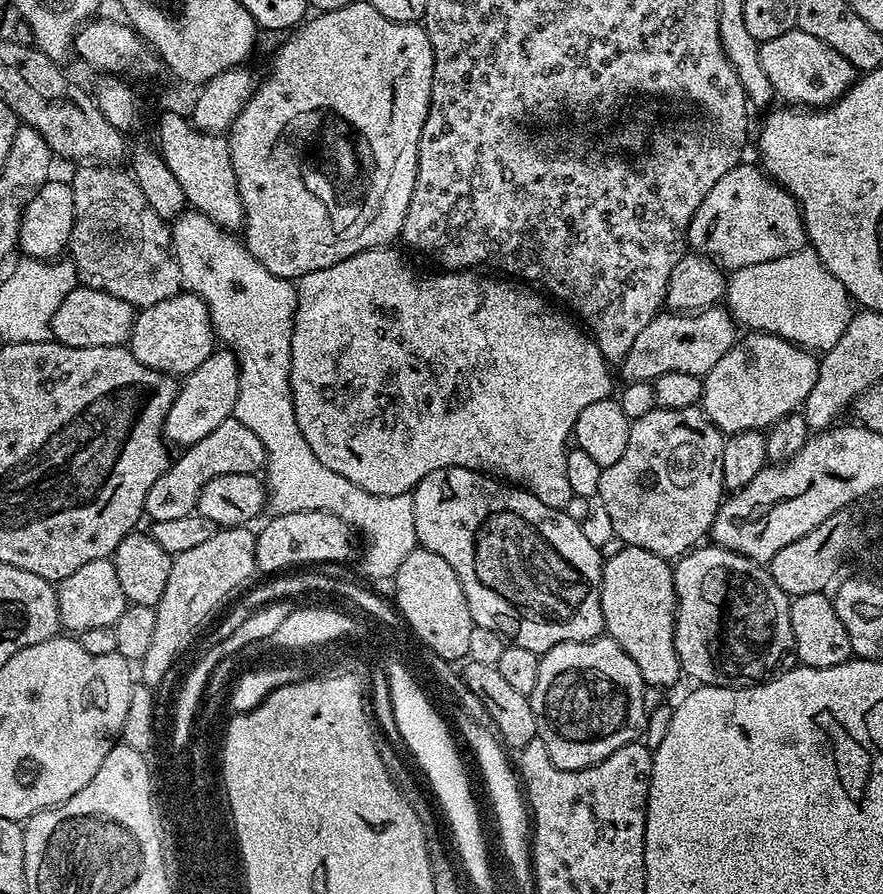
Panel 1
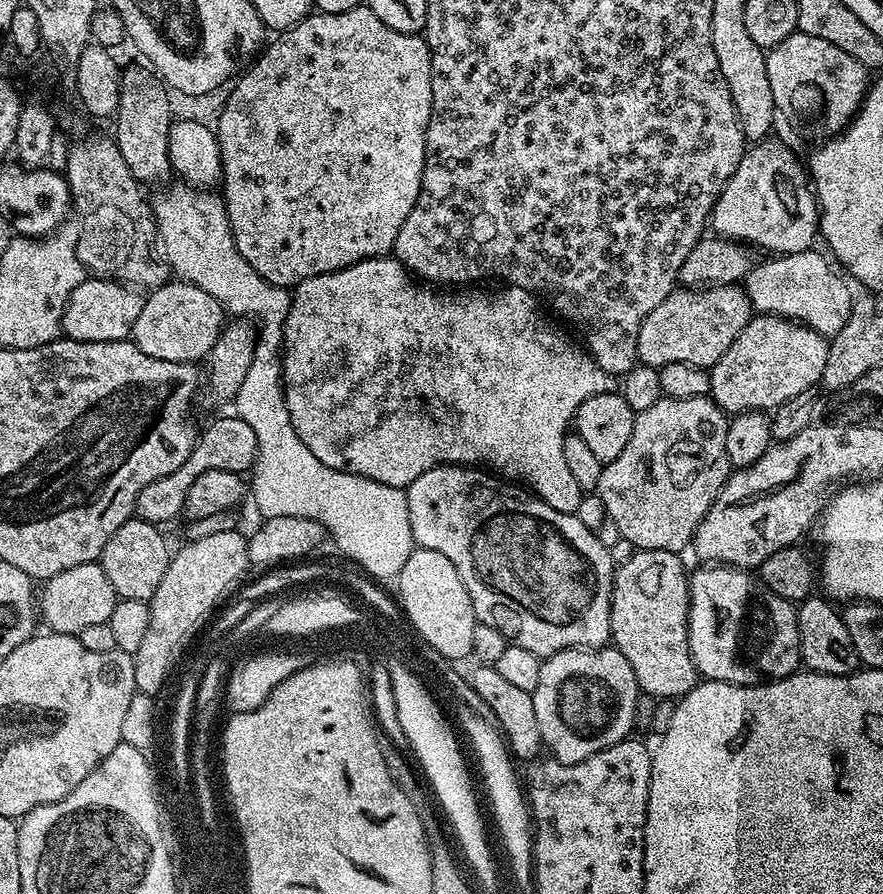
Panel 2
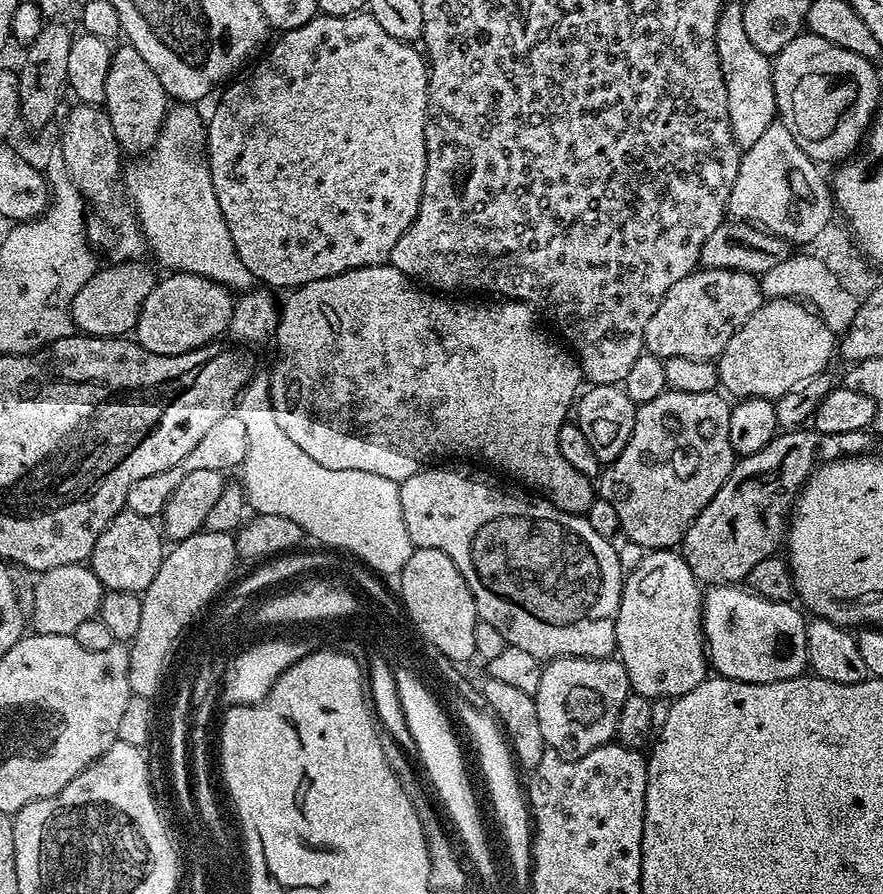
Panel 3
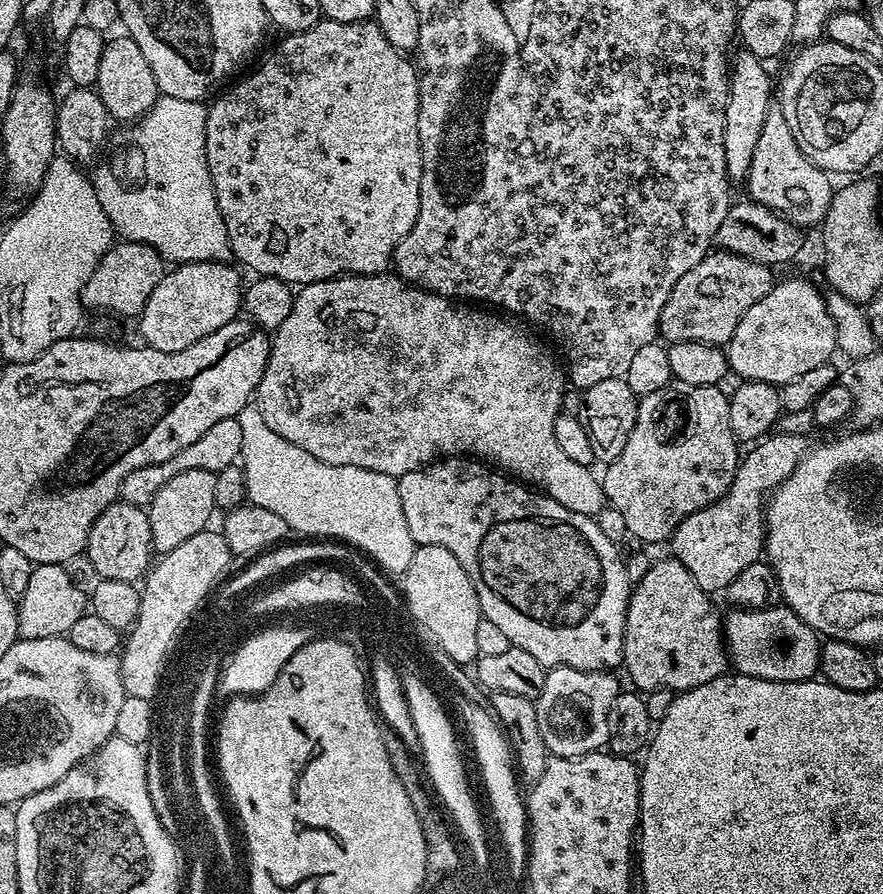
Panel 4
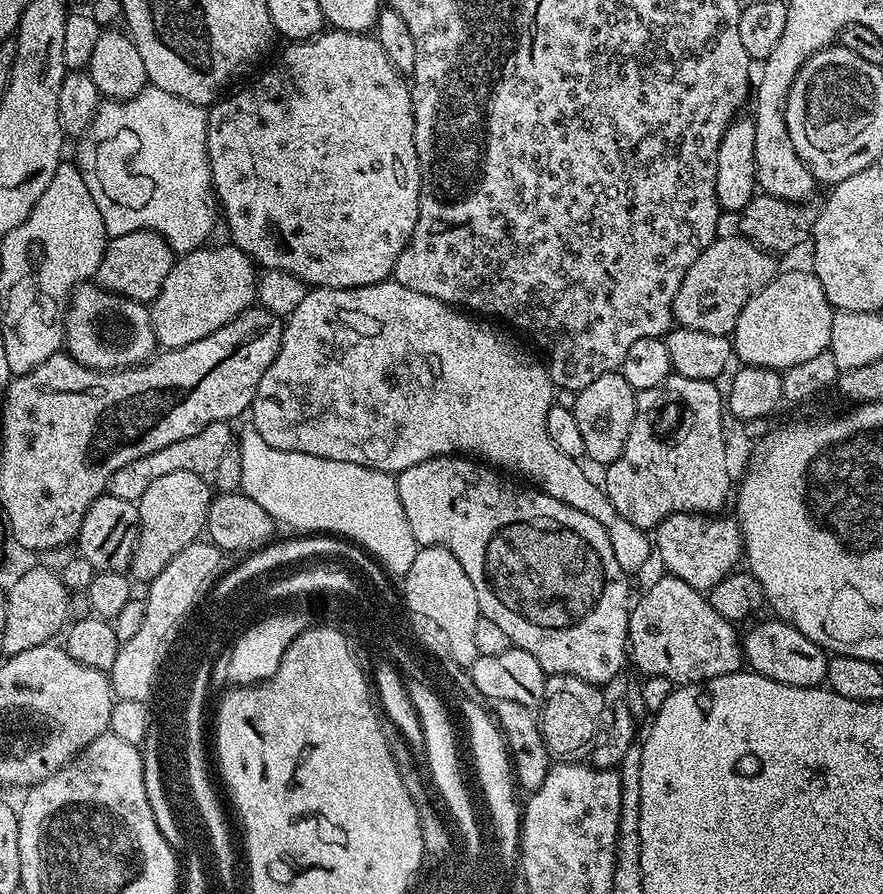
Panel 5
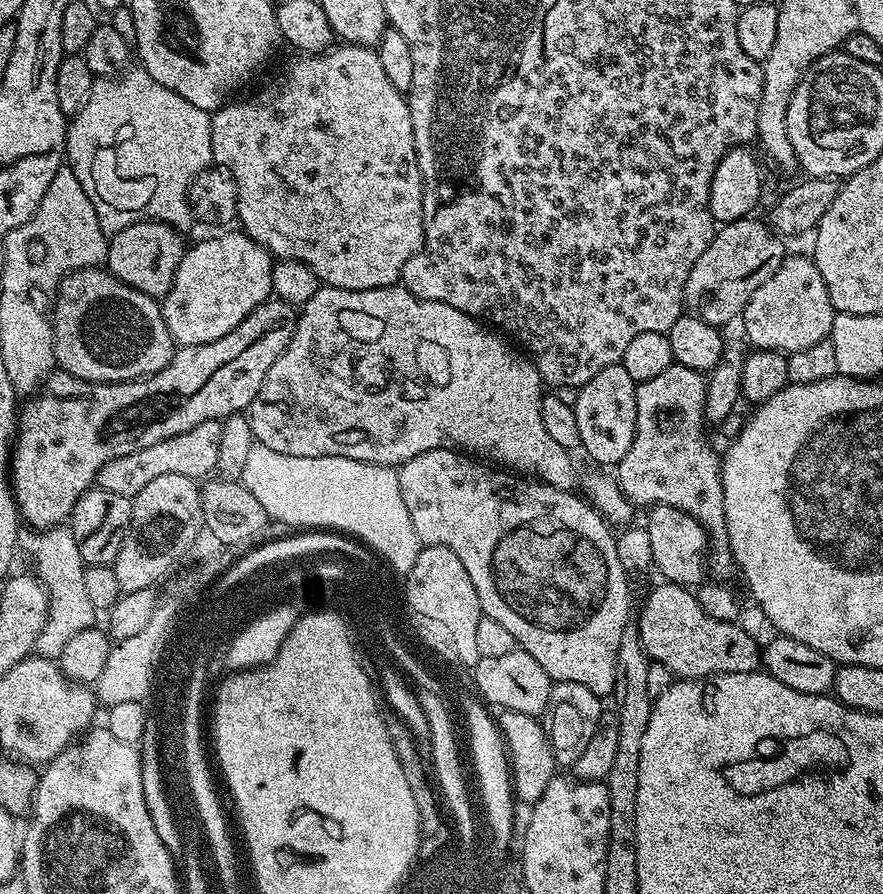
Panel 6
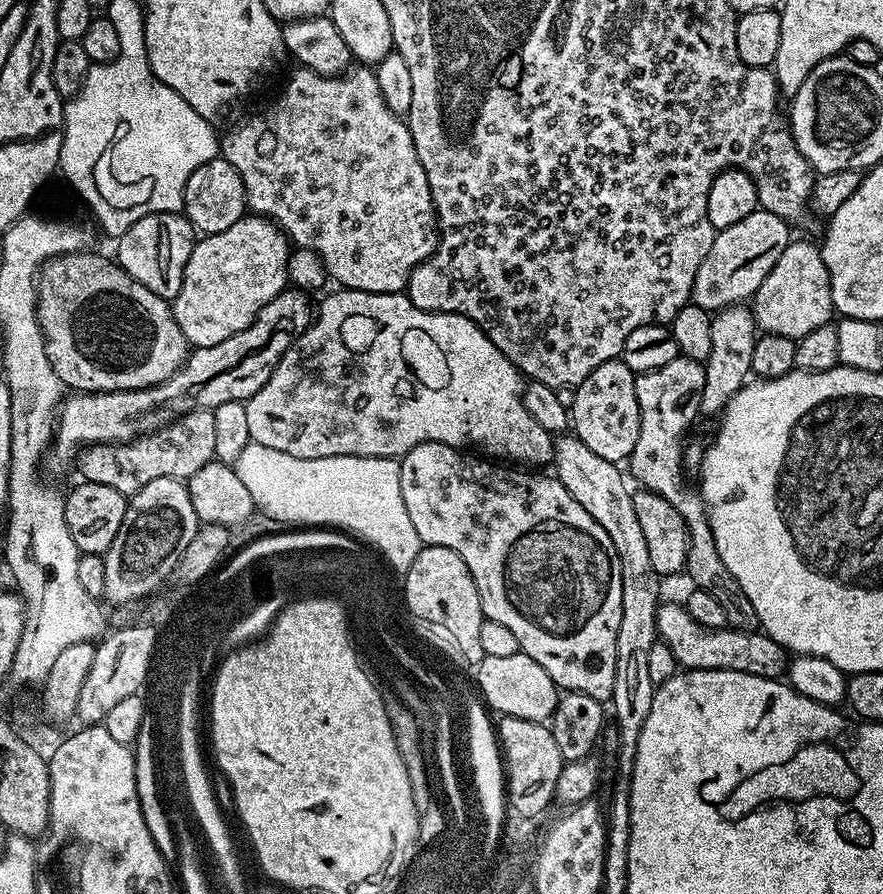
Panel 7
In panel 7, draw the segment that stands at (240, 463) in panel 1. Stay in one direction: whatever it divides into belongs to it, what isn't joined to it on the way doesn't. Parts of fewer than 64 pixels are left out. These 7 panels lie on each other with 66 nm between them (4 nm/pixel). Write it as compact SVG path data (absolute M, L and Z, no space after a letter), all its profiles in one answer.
M198 408L187 416L154 432L150 436L133 440L130 444L101 444L89 446L79 453L78 465L85 481L89 484L110 486L110 490L118 490L122 495L131 497L146 482L154 482L154 478L172 476L176 480L187 481L188 477L198 474L202 466L209 464L216 455L217 434L214 430L214 414L206 408Z

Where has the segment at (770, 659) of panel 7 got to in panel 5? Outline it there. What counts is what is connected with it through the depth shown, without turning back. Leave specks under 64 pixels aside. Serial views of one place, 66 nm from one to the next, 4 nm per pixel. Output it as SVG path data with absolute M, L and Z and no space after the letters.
M667 574L661 575L661 580L656 580L644 593L640 596L640 601L631 605L628 614L628 647L630 649L630 660L636 663L636 668L640 672L644 672L645 677L661 676L672 681L673 685L683 686L685 684L702 684L705 680L713 680L719 676L725 676L731 672L741 671L745 667L746 661L744 658L744 645L742 643L741 633L736 633L737 625L731 620L722 618L722 614L718 614L718 610L714 610L714 606L710 606L707 595L705 593L694 590L690 586L686 586L686 582L682 582L682 578L670 576Z

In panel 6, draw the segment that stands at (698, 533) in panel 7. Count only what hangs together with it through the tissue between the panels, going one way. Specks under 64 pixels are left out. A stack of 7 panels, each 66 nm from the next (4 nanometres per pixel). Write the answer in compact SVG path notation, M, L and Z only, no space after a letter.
M673 362L672 365L670 365L669 368L666 370L662 370L662 374L658 374L655 378L650 378L649 380L641 380L636 385L636 433L634 434L634 442L630 446L630 450L625 454L622 459L620 459L619 464L615 465L614 468L614 479L617 484L620 485L620 489L622 490L622 494L627 498L628 501L630 501L633 506L640 506L640 504L644 504L643 506L651 506L654 504L665 504L666 506L674 506L678 510L682 510L686 514L690 514L690 518L694 518L707 532L708 538L710 541L710 551L706 557L706 568L707 571L710 573L711 579L716 582L728 582L731 581L731 576L733 572L734 576L734 561L732 558L732 549L728 546L728 531L726 530L726 518L724 517L724 499L722 498L722 478L720 477L720 465L722 463L721 457L719 455L715 456L714 453L711 452L710 449L708 449L708 444L706 441L704 441L704 428L706 428L706 421L704 417L704 407L706 406L706 398L707 398L707 386L708 381L706 379L705 373L699 372L698 370L690 370L690 366L682 366L681 364Z

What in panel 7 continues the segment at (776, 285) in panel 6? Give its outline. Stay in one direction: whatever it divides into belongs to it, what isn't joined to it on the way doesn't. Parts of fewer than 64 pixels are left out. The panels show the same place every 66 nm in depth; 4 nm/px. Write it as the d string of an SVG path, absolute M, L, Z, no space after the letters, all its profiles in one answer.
M793 239L788 243L774 270L766 274L766 282L758 286L750 301L750 309L761 333L787 340L800 340L812 330L818 330L818 326L829 323L834 316L830 274L819 247L804 240Z

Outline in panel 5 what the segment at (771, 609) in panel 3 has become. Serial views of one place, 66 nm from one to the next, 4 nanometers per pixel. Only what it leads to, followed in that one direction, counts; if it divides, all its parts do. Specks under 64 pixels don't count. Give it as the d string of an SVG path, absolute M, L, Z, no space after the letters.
M771 618L765 624L756 624L743 637L744 658L753 672L774 678L790 686L815 688L823 685L828 678L829 653L818 647L806 634L799 632L793 624L779 618Z

